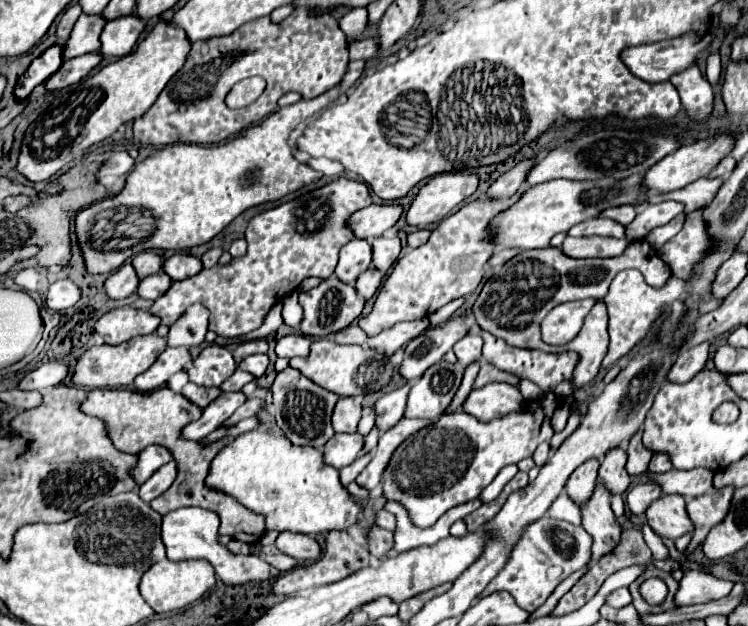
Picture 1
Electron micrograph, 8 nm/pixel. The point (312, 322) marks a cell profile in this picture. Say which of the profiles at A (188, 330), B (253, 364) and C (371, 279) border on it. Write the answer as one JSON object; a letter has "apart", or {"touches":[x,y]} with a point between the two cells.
{"A":"apart","B":"apart","C":{"touches":[358,294]}}

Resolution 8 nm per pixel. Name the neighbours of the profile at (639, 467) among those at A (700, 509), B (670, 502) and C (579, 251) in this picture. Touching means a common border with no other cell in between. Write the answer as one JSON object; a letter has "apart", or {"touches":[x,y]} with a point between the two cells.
{"A":"apart","B":"apart","C":"apart"}

